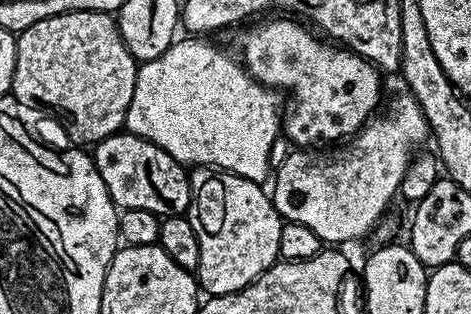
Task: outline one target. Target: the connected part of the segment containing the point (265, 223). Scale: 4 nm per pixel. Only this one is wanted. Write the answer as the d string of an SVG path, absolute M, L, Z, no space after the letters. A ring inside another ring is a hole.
M211 167L191 170L192 205L186 214L198 235L198 285L208 297L221 297L245 289L280 257L282 218L265 186Z

